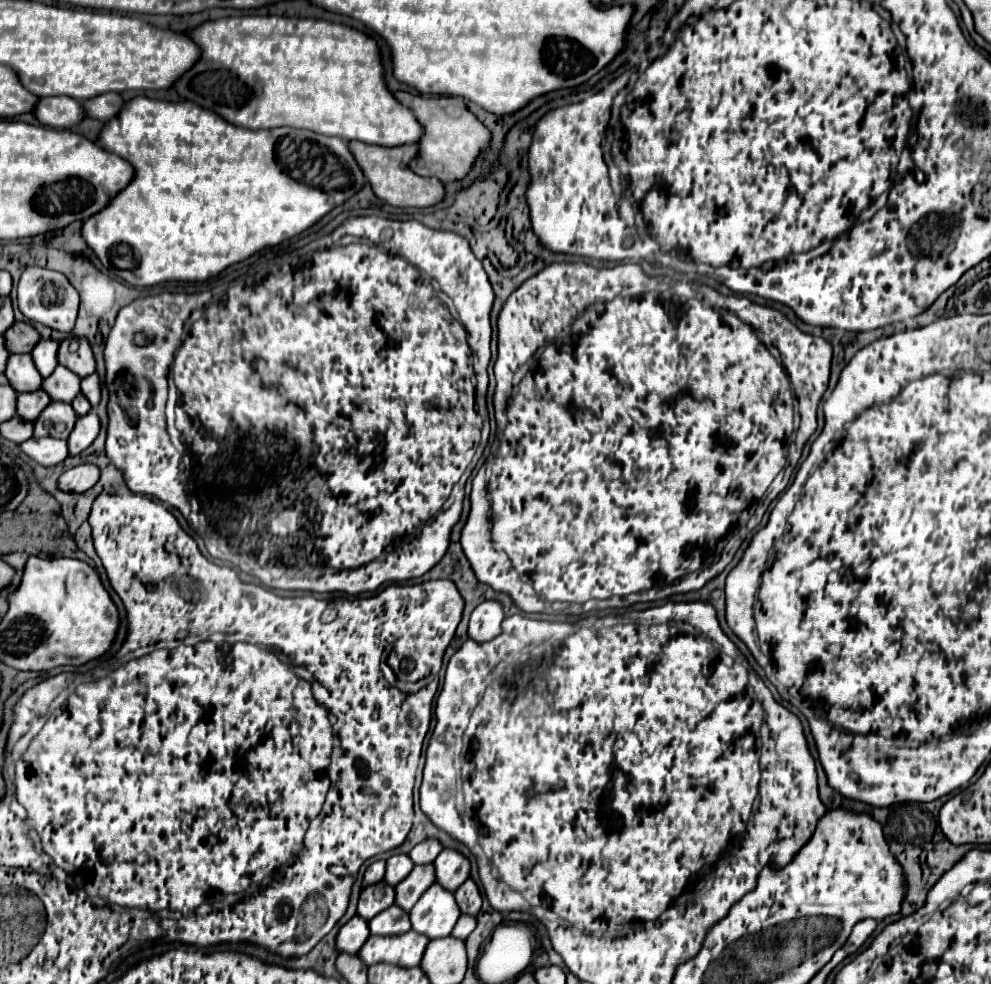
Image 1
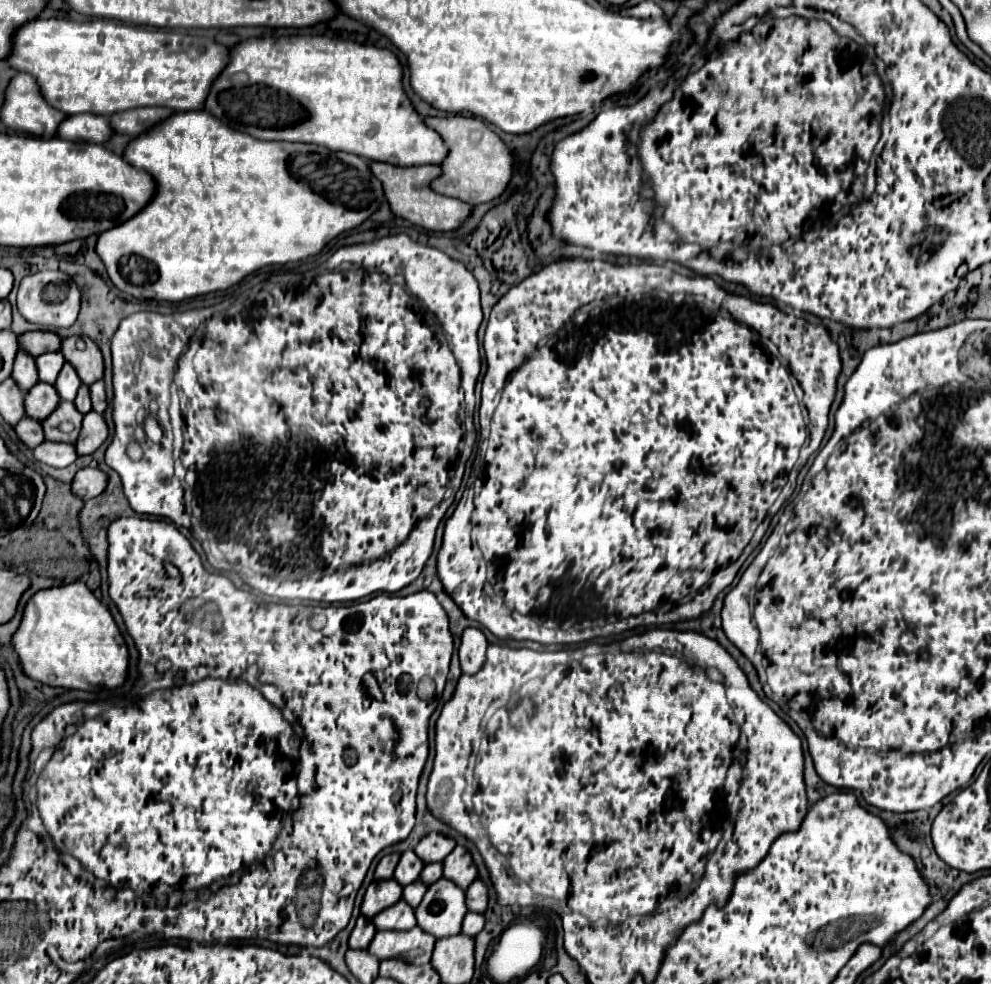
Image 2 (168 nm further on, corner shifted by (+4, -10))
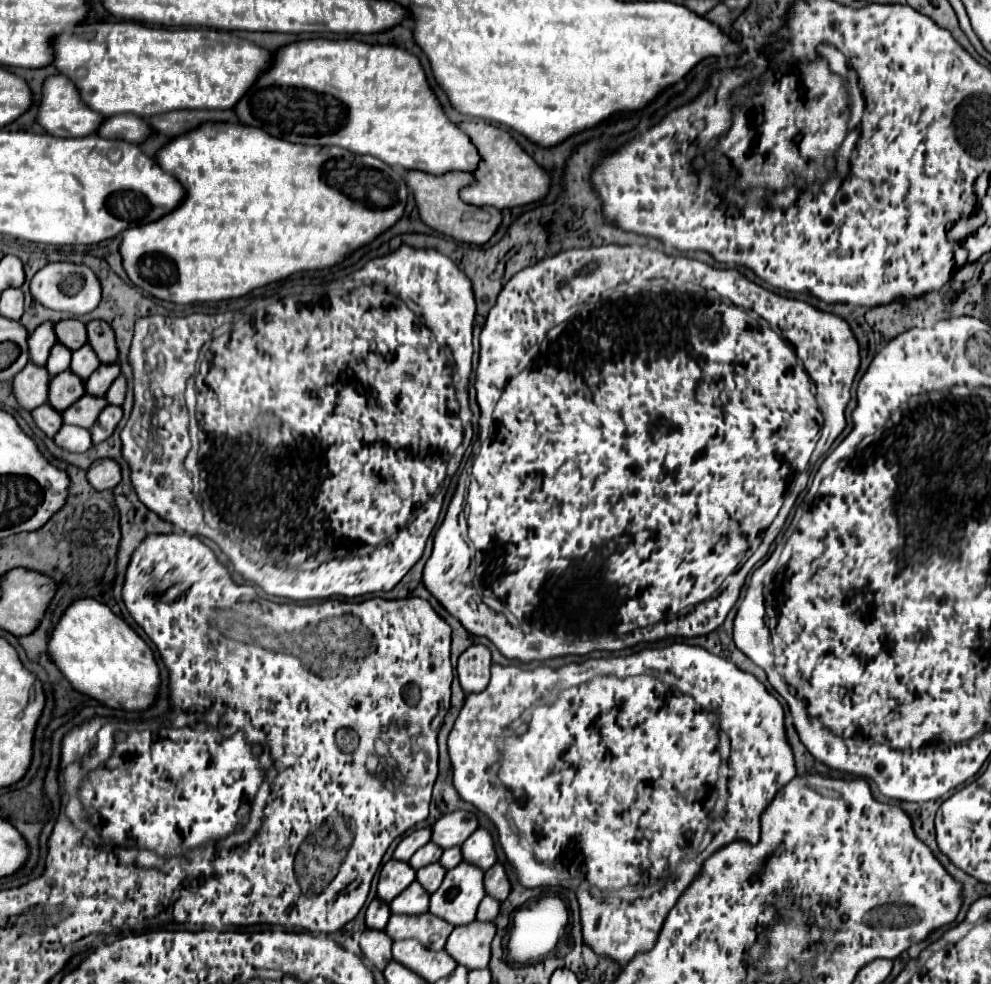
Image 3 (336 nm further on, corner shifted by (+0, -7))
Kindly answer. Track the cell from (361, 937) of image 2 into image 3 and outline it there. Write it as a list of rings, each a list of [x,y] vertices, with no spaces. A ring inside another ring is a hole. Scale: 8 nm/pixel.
[[[372,900],[368,910],[366,910],[366,928],[376,928],[376,930],[384,930],[386,922],[390,918],[388,912],[388,904],[384,904],[382,900]]]

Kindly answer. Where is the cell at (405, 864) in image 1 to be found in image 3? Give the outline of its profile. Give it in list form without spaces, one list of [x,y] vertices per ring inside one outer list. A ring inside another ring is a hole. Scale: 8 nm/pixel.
[[[428,842],[426,846],[422,846],[420,850],[416,850],[416,854],[408,860],[408,864],[412,864],[414,870],[420,870],[432,862],[436,862],[442,856],[442,848],[436,848],[436,844]]]

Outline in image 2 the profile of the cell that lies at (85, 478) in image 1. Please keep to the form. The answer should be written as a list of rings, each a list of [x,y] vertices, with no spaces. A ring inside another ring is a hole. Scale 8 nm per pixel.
[[[84,467],[76,473],[72,481],[72,491],[82,501],[88,501],[100,495],[106,489],[106,485],[108,485],[108,475],[104,475],[104,471],[94,469],[94,467]]]

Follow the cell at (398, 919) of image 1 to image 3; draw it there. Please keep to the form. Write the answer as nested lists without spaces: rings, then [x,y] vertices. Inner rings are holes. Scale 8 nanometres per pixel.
[[[414,882],[400,896],[396,896],[396,900],[390,902],[390,912],[404,916],[418,916],[428,912],[428,900],[430,894],[424,892],[424,888],[420,888],[418,882]]]

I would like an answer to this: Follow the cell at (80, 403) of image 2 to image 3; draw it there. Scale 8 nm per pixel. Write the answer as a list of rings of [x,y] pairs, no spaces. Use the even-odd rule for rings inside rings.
[[[100,364],[100,368],[84,382],[84,388],[86,388],[86,394],[90,396],[104,396],[104,392],[110,388],[112,380],[118,376],[118,366],[116,364]]]

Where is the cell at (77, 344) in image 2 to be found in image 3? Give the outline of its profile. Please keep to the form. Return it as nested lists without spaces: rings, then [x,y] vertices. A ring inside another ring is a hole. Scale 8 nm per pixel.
[[[94,320],[86,324],[86,332],[88,332],[88,346],[92,346],[98,360],[102,364],[114,364],[118,352],[116,352],[112,328],[108,328],[108,324],[104,324],[102,320]]]

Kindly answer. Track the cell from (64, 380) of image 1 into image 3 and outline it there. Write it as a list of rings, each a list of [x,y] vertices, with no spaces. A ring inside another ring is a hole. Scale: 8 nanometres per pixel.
[[[86,344],[82,348],[78,348],[76,352],[72,352],[72,362],[70,362],[70,370],[80,378],[80,380],[88,380],[88,376],[100,366],[100,362],[96,360],[96,354],[92,352],[92,348]]]

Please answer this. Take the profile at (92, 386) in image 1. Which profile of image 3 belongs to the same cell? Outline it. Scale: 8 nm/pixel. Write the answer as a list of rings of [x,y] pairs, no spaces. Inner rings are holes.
[[[118,376],[114,382],[112,382],[112,386],[110,386],[110,390],[106,392],[106,400],[108,400],[108,404],[114,404],[114,406],[120,406],[122,402],[124,402],[124,396],[126,396],[126,380],[122,378],[122,376]]]

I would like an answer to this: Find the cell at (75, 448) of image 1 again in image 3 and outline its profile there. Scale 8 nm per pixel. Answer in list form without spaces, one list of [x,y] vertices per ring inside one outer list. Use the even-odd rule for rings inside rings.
[[[106,406],[100,412],[100,416],[94,422],[94,426],[90,428],[92,444],[100,444],[106,438],[110,438],[112,432],[114,432],[114,428],[116,428],[116,424],[120,422],[120,418],[122,418],[122,408],[120,406]]]

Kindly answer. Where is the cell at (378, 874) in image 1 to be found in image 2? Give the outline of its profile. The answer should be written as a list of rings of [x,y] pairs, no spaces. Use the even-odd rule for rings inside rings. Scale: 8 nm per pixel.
[[[400,851],[390,853],[390,855],[384,855],[384,857],[380,859],[378,867],[376,867],[374,877],[376,877],[376,879],[392,879],[392,875],[394,875],[394,869],[396,869],[396,863],[398,863],[400,855],[402,855]]]

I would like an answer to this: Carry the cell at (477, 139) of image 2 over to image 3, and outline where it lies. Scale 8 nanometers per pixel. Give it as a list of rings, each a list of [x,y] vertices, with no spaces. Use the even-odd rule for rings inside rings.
[[[482,120],[462,122],[458,124],[458,128],[470,138],[480,154],[480,164],[472,172],[474,182],[460,190],[460,198],[464,202],[474,206],[494,206],[502,210],[530,204],[534,200],[540,200],[548,192],[550,178],[546,176],[546,172],[518,146],[518,142],[506,130]]]

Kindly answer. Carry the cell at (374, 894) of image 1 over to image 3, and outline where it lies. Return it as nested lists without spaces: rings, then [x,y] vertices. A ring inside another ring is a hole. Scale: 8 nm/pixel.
[[[388,860],[378,878],[378,898],[382,902],[394,900],[400,892],[404,892],[416,878],[416,872],[406,864],[398,860]]]

